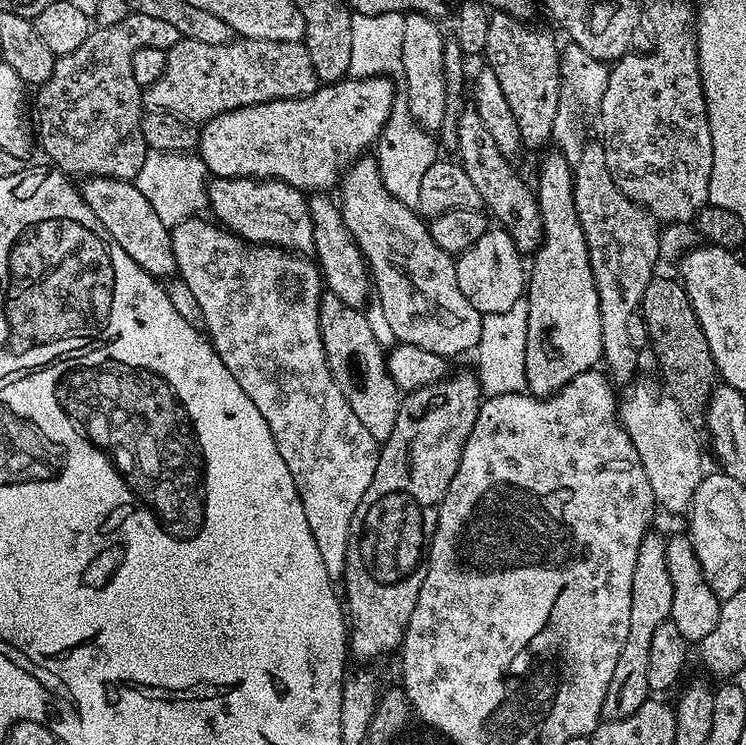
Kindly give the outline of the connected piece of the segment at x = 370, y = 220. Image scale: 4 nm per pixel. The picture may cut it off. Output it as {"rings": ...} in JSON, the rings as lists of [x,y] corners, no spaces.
{"rings":[[[376,158],[368,159],[353,160],[347,165],[338,185],[338,203],[352,239],[368,262],[374,296],[386,314],[391,335],[399,343],[418,346],[422,350],[430,350],[430,354],[445,358],[460,356],[463,352],[471,353],[480,344],[484,316],[474,310],[474,306],[470,306],[466,294],[462,294],[462,289],[458,286],[453,253],[442,250],[442,246],[434,242],[431,227],[416,208],[407,208],[398,202],[398,198],[394,198],[394,194],[390,194],[390,190],[386,190],[380,173],[380,161]]]}

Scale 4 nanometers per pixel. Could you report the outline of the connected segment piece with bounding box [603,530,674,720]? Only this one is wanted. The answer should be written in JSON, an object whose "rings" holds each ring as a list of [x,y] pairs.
{"rings":[[[656,530],[648,531],[642,538],[642,546],[638,546],[630,602],[630,634],[626,634],[622,654],[618,654],[618,666],[614,666],[614,678],[610,678],[610,690],[606,690],[604,720],[630,718],[630,714],[634,714],[634,710],[638,710],[638,706],[650,698],[646,682],[650,667],[650,641],[660,624],[669,623],[674,602],[674,586],[670,582],[670,570],[666,564],[667,546],[667,539],[663,535],[660,537]]]}

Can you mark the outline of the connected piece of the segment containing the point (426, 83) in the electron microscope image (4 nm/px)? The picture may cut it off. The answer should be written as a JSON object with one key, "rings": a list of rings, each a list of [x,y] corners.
{"rings":[[[409,13],[404,19],[404,41],[402,42],[402,77],[408,83],[407,107],[418,123],[429,132],[436,134],[443,129],[449,115],[448,87],[444,73],[445,33],[440,32],[439,24],[433,17],[420,13]]]}

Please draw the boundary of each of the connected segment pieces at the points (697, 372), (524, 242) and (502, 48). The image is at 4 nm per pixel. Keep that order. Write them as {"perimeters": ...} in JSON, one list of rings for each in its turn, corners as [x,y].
{"perimeters":[[[[653,275],[640,303],[640,312],[648,327],[650,348],[656,351],[656,360],[660,363],[668,395],[676,399],[680,409],[689,418],[703,417],[718,383],[714,354],[710,354],[710,342],[706,342],[706,334],[702,334],[702,326],[683,283],[679,279],[671,280],[668,276],[660,275]]],[[[468,106],[468,109],[466,108],[459,113],[461,116],[458,116],[456,134],[458,149],[460,148],[458,162],[466,170],[470,182],[474,182],[474,187],[476,187],[480,195],[481,205],[493,217],[496,215],[500,219],[497,220],[499,227],[510,234],[514,246],[519,248],[521,253],[535,253],[540,245],[544,243],[544,226],[542,224],[542,214],[540,213],[540,203],[536,201],[533,185],[531,183],[528,185],[512,169],[515,168],[513,161],[507,160],[502,154],[502,150],[498,150],[494,137],[490,134],[490,130],[486,130],[486,125],[482,122],[480,115],[476,113],[475,107]]],[[[493,11],[488,18],[487,67],[494,70],[502,85],[502,94],[514,110],[520,137],[529,149],[548,144],[552,138],[554,114],[560,101],[560,48],[548,32],[531,28],[531,23],[516,20],[505,12]]]]}

